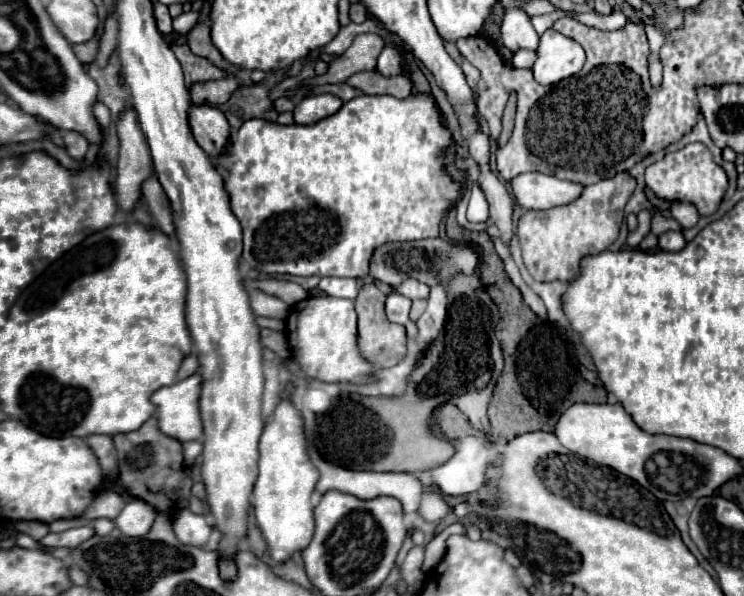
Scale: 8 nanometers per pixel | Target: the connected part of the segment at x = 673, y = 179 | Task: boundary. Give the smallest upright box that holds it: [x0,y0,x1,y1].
[645,142,727,216]

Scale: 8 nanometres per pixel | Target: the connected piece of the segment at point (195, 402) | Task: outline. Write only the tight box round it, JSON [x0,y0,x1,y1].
[151,374,203,440]

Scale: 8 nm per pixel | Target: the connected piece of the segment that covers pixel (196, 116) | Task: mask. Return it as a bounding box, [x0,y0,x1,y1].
[189,104,231,158]

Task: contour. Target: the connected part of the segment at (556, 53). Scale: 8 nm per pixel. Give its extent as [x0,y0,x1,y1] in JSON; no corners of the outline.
[533,30,585,84]

